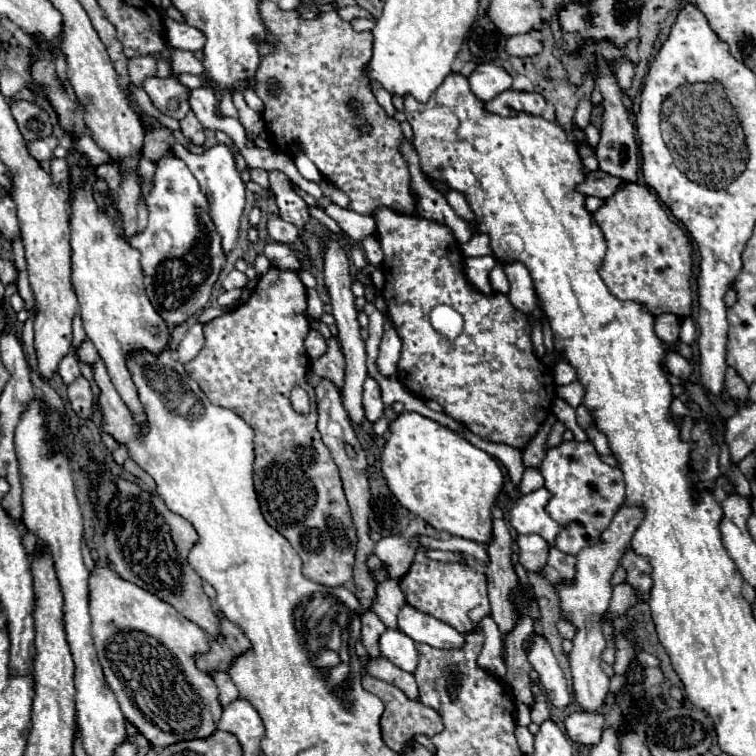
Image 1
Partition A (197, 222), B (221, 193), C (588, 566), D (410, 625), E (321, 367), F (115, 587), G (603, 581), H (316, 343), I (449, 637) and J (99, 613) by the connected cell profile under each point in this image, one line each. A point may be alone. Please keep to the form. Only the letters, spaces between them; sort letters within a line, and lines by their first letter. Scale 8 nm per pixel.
A
B
C G
D I
E
F J
H

